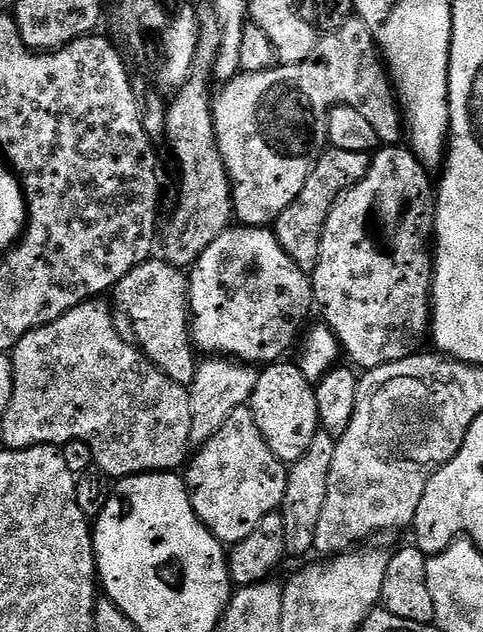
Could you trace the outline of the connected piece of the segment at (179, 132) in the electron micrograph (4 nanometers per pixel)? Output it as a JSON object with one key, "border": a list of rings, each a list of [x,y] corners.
{"border":[[[191,74],[187,76],[186,80],[177,89],[178,92],[174,96],[174,101],[169,101],[166,110],[166,130],[164,133],[164,140],[170,143],[170,152],[174,155],[174,160],[178,163],[178,201],[174,204],[174,209],[170,212],[170,217],[165,217],[164,223],[160,228],[160,256],[166,263],[171,264],[174,268],[180,268],[183,270],[189,269],[200,258],[200,254],[204,254],[204,250],[208,250],[208,246],[212,246],[212,242],[216,242],[216,238],[220,238],[220,234],[225,232],[227,228],[232,224],[232,182],[226,178],[226,166],[222,162],[222,154],[218,150],[218,138],[214,134],[216,133],[216,121],[214,118],[214,106],[212,103],[212,91],[210,92],[210,84],[202,76],[197,74]]]}

